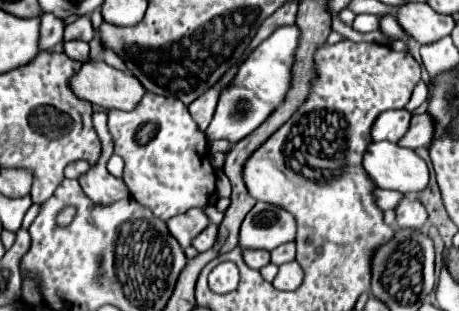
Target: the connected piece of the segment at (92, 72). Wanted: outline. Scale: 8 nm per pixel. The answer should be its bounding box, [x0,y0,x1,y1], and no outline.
[72,62,146,110]

